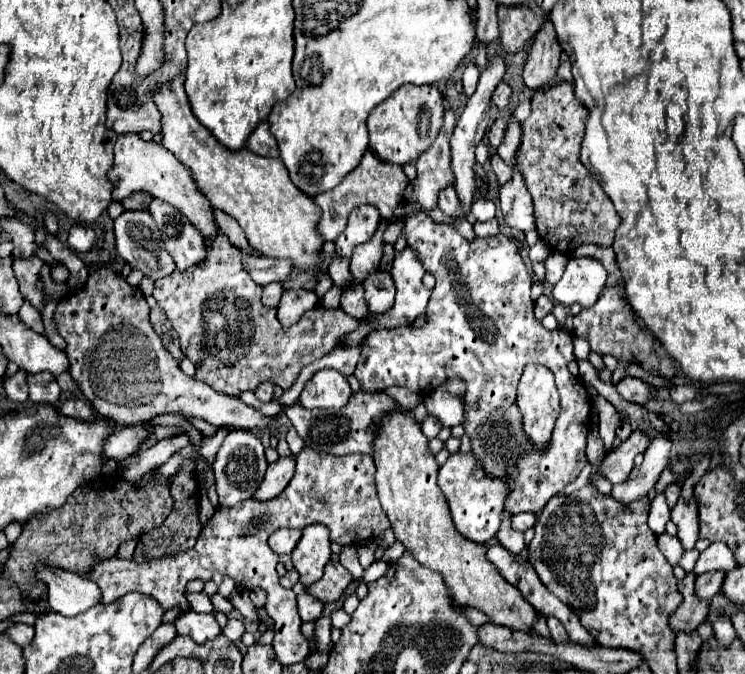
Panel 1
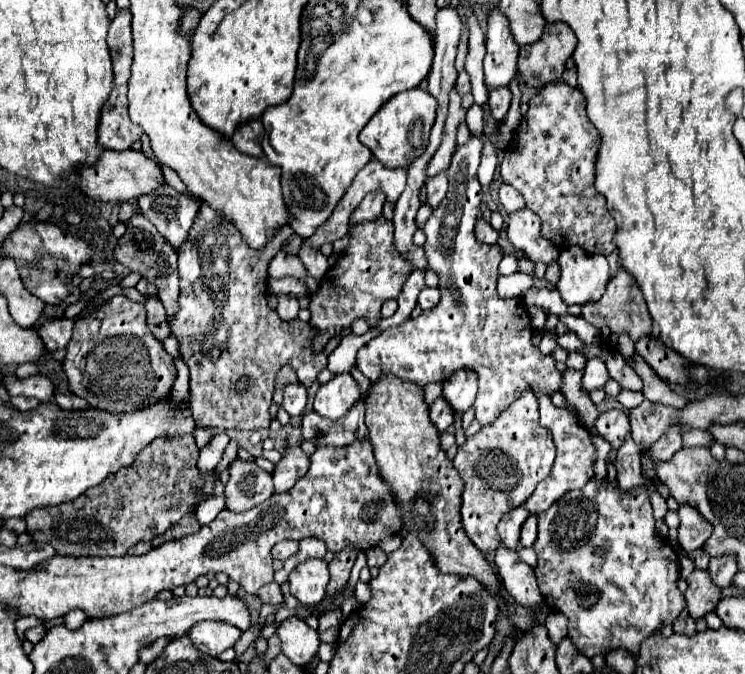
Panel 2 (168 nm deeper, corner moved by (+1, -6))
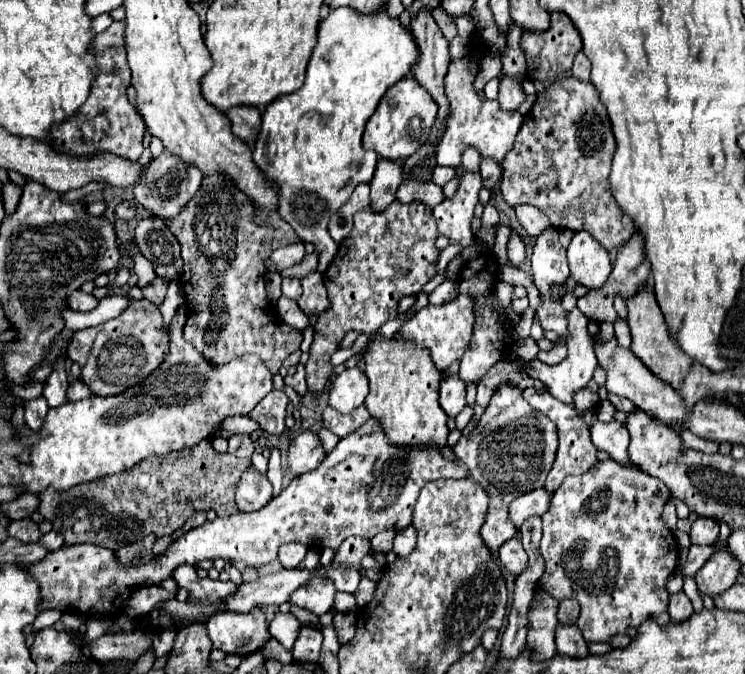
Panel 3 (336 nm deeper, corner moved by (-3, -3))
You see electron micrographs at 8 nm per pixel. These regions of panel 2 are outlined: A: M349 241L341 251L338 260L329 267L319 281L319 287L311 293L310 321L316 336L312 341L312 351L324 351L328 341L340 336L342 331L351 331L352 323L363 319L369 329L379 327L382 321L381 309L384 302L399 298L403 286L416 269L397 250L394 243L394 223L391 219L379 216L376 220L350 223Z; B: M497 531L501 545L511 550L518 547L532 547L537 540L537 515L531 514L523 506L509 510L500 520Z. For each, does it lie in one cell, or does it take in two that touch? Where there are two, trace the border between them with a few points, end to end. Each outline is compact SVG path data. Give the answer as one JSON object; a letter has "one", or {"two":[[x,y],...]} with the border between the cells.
{"A":"one","B":{"two":[[531,514],[521,525],[520,546]]}}

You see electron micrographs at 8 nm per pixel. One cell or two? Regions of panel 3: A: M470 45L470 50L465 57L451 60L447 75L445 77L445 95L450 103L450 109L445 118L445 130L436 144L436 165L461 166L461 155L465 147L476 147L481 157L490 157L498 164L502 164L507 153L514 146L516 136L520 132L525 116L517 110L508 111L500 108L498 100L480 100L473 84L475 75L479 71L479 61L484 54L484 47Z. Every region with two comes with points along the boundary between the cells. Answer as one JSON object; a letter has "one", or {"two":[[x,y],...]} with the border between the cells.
{"A":"one"}

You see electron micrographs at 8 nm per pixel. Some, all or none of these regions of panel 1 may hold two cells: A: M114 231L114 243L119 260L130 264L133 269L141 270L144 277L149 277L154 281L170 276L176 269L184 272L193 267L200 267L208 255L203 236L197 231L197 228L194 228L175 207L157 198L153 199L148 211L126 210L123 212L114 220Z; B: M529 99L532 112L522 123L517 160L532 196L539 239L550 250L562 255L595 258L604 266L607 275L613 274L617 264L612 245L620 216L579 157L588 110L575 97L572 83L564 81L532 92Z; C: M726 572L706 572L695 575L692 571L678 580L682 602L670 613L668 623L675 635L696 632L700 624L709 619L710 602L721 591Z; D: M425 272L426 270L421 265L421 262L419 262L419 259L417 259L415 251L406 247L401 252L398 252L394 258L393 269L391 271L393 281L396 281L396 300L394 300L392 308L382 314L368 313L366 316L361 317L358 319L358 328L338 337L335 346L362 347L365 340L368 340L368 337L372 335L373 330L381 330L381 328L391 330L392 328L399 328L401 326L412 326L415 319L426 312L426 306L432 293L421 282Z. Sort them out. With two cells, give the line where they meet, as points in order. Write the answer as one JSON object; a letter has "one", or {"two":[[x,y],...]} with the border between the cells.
{"A":{"two":[[148,210],[154,220],[154,224],[161,232],[160,244],[170,255],[176,268]]},"B":{"two":[[611,247],[584,244],[578,247],[572,253],[573,255]]},"C":{"two":[[696,575],[693,592],[699,598],[710,601]]},"D":"one"}

